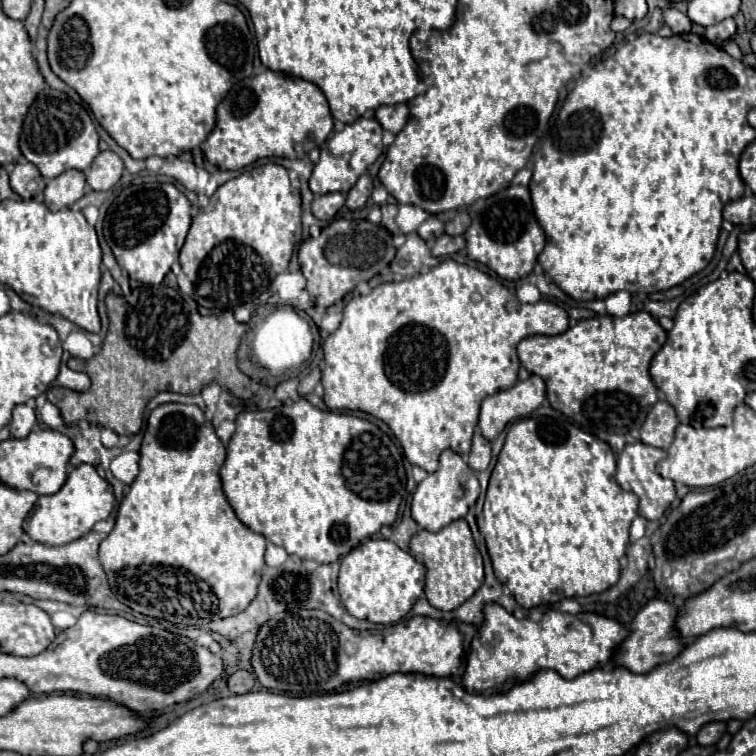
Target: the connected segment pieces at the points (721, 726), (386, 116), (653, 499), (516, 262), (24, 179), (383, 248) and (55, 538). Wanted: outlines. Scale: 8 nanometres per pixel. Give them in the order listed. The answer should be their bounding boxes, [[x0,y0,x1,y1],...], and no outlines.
[[697,723,725,745],[375,103,409,133],[617,441,675,521],[465,187,545,281],[11,163,45,199],[297,219,395,307],[23,465,115,545]]

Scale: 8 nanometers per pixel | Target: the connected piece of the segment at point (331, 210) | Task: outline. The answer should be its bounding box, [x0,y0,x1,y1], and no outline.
[313,193,345,221]

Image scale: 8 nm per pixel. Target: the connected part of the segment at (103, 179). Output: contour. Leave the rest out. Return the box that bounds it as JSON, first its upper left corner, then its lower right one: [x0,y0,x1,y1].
[87,149,125,191]

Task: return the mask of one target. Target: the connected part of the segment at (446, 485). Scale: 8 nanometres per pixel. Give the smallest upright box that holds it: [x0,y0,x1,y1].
[411,449,479,531]

